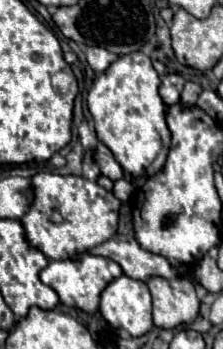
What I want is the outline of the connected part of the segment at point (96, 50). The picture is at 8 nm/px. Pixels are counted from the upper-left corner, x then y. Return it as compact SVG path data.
M89 46L89 48L85 50L85 56L87 56L89 66L95 70L95 74L101 74L101 72L117 58L115 54L103 50L101 46Z

